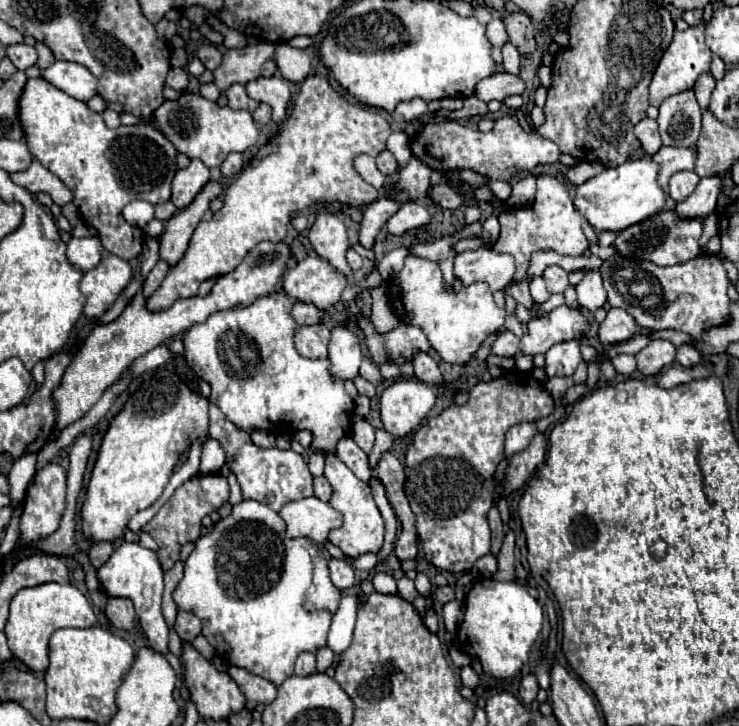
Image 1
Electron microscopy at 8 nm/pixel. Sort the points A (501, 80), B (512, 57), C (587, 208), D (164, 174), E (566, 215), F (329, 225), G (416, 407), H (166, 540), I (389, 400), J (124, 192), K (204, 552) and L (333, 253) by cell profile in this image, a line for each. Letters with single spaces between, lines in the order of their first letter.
A
B
C
D J
E
F L
G I
H
K

